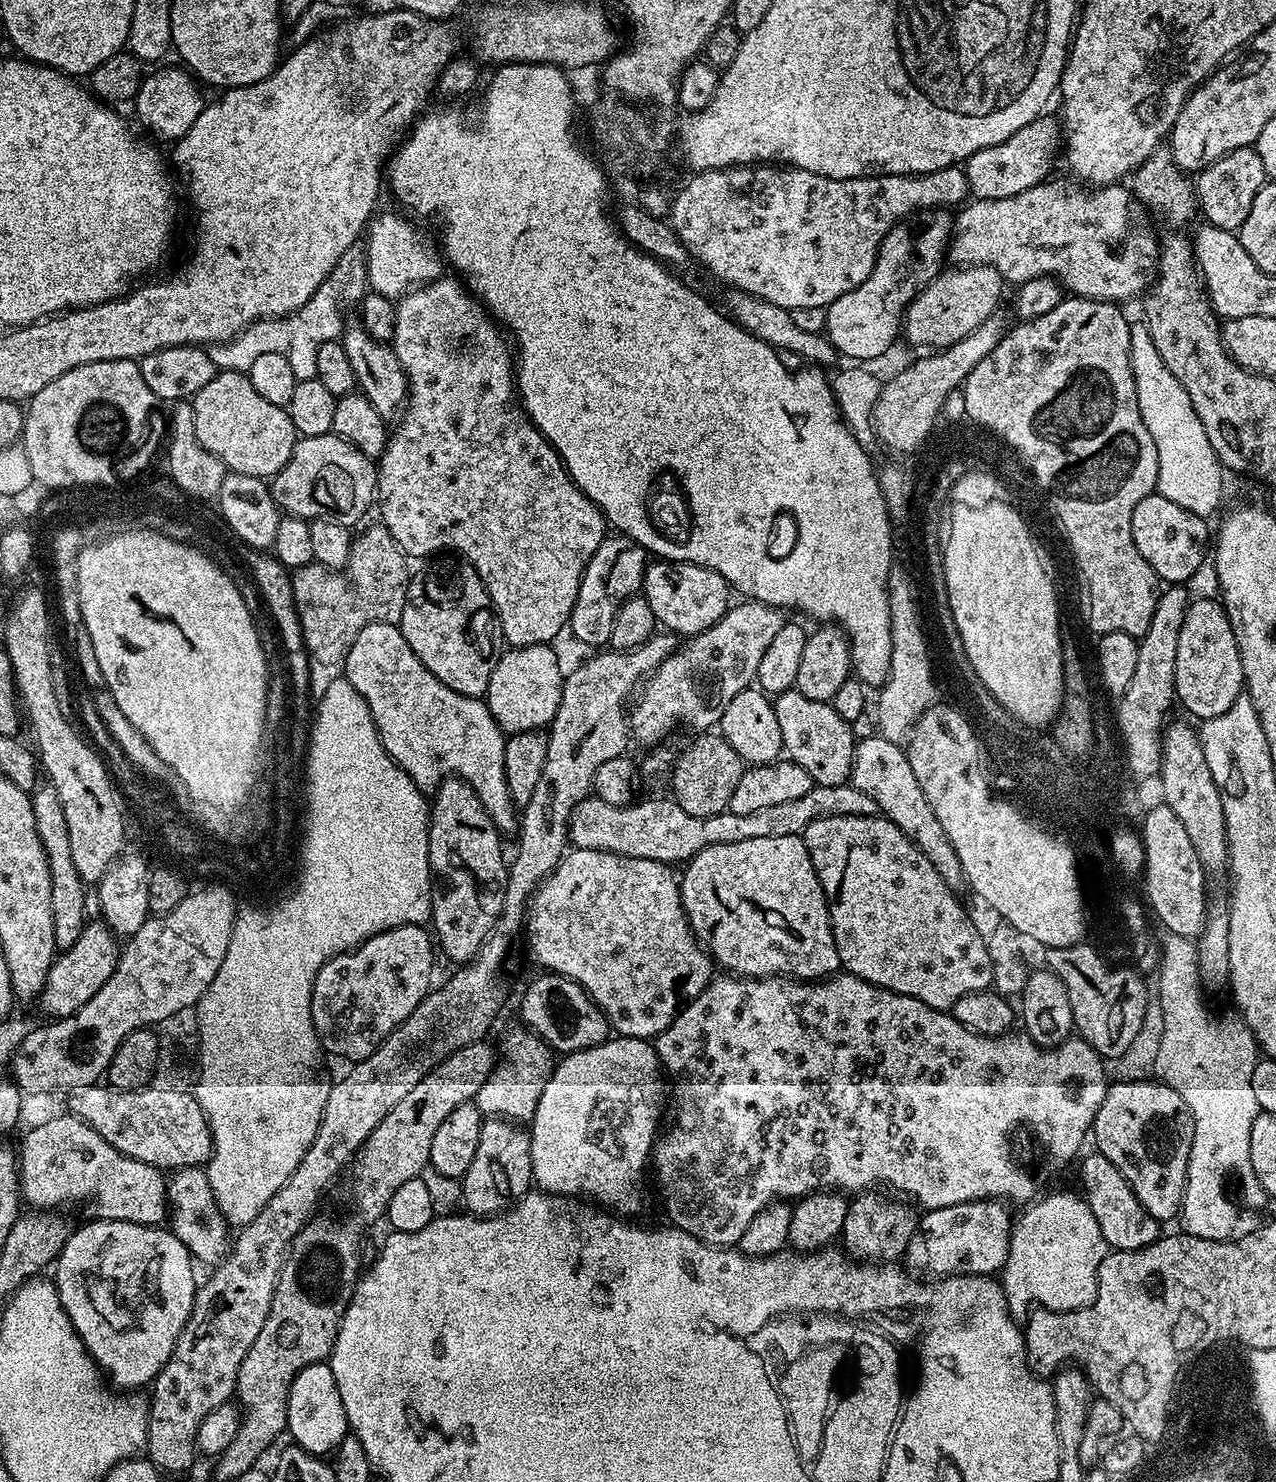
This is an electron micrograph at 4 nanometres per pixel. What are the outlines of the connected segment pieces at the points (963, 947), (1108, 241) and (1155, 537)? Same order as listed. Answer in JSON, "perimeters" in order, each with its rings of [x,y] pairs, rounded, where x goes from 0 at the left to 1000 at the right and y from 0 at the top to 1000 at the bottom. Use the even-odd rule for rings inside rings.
{"perimeters":[[[[690,549],[648,551],[635,555],[629,566],[649,607],[654,638],[664,658],[719,673],[719,676],[737,682],[745,682],[754,671],[770,669],[777,665],[777,650],[774,634],[762,624],[749,605],[752,604],[735,590],[732,582],[723,576],[720,571],[701,554]]],[[[878,123],[859,126],[855,128],[850,126],[830,127],[824,123],[814,124],[792,134],[763,134],[756,137],[752,141],[752,146],[751,144],[748,148],[742,175],[747,175],[745,177],[749,179],[776,179],[794,193],[803,192],[807,188],[823,186],[830,189],[832,194],[841,200],[872,204],[887,202],[890,199],[893,200],[900,194],[904,186],[908,177],[908,159],[897,151],[887,151],[889,133],[886,129]]],[[[904,333],[895,336],[895,339],[889,341],[889,368],[892,368],[892,374],[898,377],[900,381],[913,395],[927,395],[945,378],[944,372],[946,370],[947,372],[948,370],[947,354],[947,352],[944,349],[933,347],[933,344],[926,344],[923,339],[917,339],[917,336]]]]}

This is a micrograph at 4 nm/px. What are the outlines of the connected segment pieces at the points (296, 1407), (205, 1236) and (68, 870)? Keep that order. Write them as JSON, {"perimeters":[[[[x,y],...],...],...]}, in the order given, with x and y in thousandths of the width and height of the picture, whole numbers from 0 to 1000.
{"perimeters":[[[[257,919],[244,920],[237,924],[227,935],[226,944],[225,968],[230,969],[231,976],[239,977],[252,984],[263,980],[270,969],[274,968],[271,951],[268,949],[268,941],[265,941],[265,933],[261,921]]],[[[159,787],[143,788],[134,794],[132,800],[133,810],[133,829],[147,841],[154,851],[168,854],[180,844],[180,827],[169,815],[169,809],[163,800],[163,791]]],[[[31,530],[24,535],[24,538],[27,557],[31,563],[36,582],[39,584],[39,617],[42,617],[42,636],[45,640],[53,641],[58,638],[58,636],[61,636],[67,623],[67,597],[63,594],[61,587],[58,587],[58,579],[55,579],[55,560],[52,560],[52,551],[49,549],[49,541],[45,536],[39,530]]]]}

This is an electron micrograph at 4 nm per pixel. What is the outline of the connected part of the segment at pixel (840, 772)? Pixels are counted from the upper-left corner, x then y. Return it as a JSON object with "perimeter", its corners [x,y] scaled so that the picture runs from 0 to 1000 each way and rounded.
{"perimeter":[[[623,466],[611,468],[607,474],[617,512],[629,517],[629,520],[635,522],[637,530],[657,530],[665,528],[672,501],[672,497],[668,497],[668,489],[659,484],[651,474],[632,471],[632,468]]]}

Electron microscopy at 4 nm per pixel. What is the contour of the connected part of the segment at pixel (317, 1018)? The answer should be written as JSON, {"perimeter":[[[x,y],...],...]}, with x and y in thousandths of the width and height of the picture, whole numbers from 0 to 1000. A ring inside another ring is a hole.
{"perimeter":[[[316,623],[259,646],[246,660],[243,676],[245,692],[252,708],[272,717],[293,712],[303,700],[320,689],[339,666],[339,640],[340,642],[335,626]]]}

